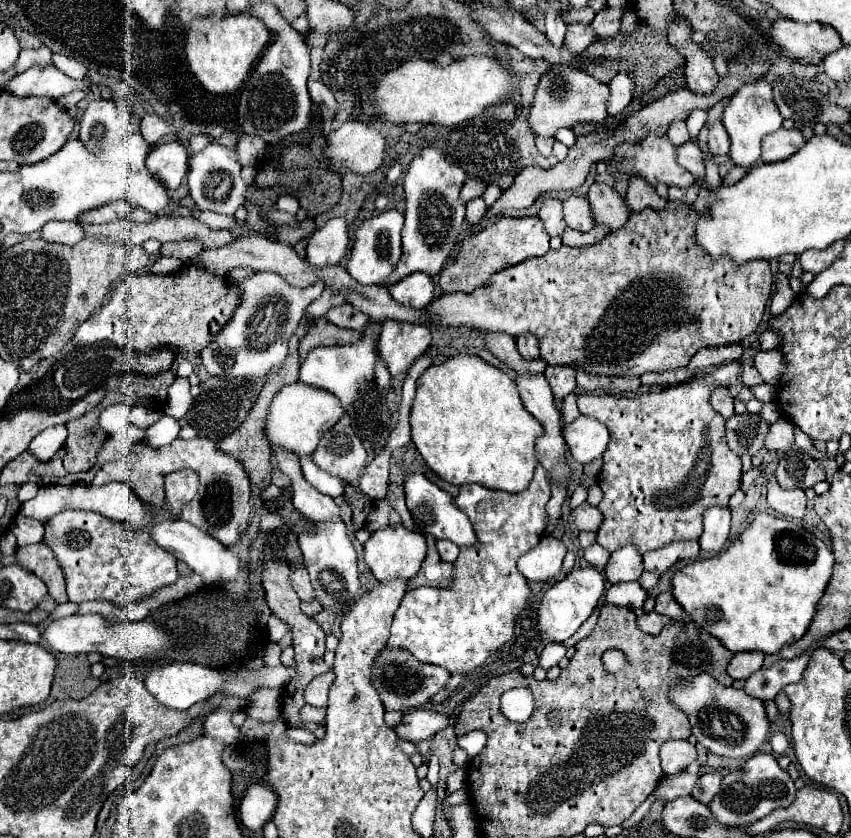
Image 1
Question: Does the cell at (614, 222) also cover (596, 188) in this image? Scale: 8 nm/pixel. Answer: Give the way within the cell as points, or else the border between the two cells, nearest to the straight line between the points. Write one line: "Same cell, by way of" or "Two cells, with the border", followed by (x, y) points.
Same cell, by way of (607, 215)

